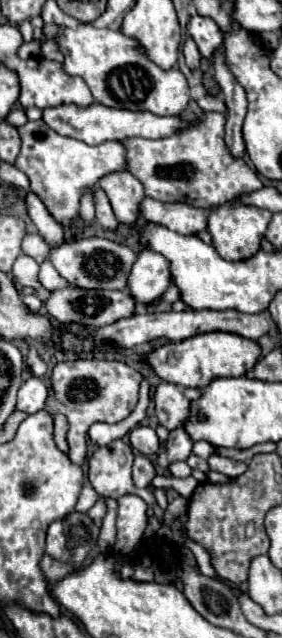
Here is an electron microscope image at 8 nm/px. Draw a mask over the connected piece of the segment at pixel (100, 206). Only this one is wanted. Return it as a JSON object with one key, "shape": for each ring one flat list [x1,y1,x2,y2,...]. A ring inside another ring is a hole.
{"shape":[[97,187,94,192,95,218,107,230,116,231,118,221,105,192]]}

